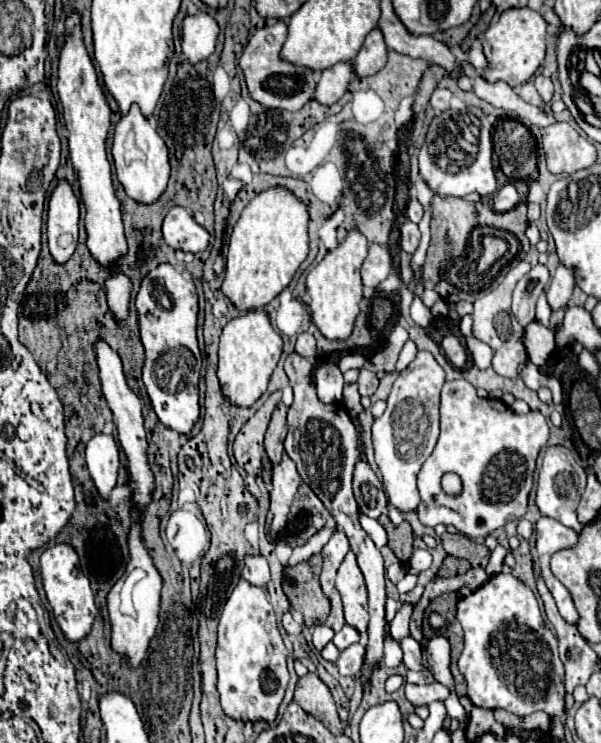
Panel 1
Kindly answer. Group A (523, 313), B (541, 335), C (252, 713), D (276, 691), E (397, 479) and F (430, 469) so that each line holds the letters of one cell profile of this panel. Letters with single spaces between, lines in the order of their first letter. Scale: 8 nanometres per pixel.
A
B
C D
E
F

